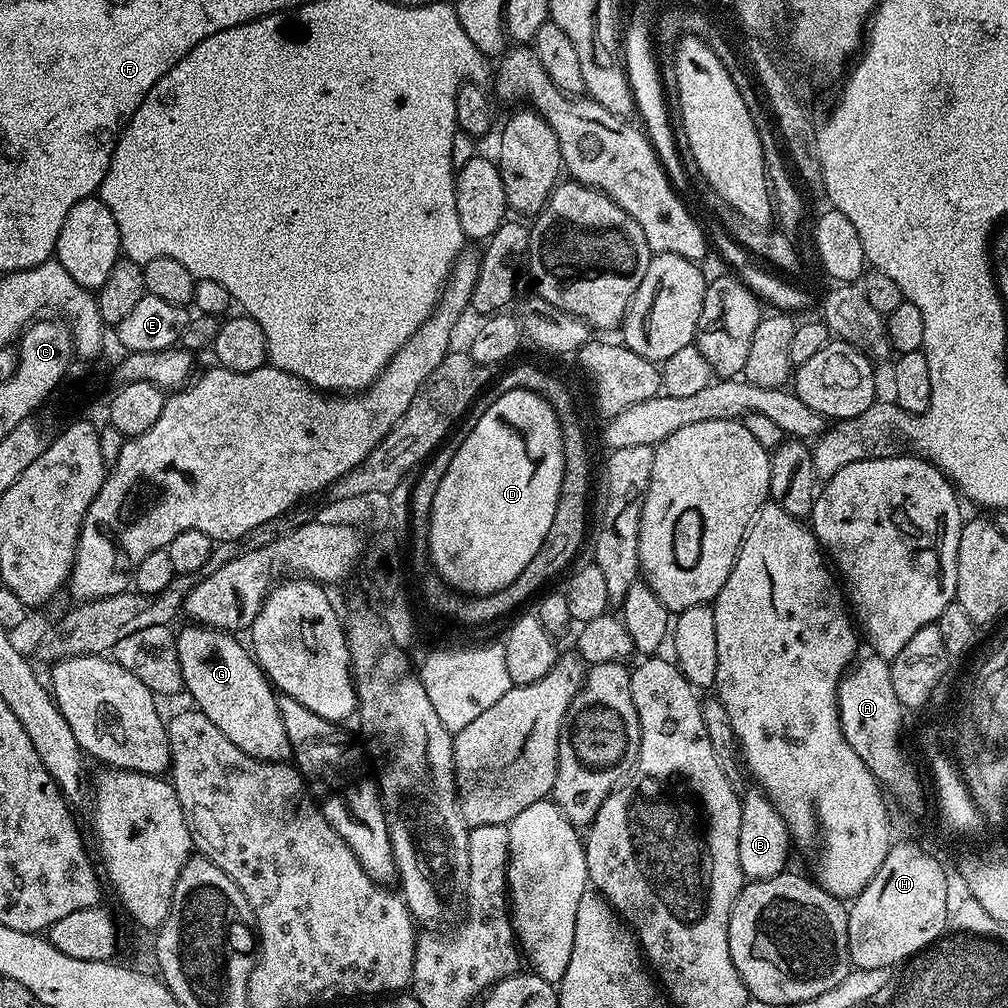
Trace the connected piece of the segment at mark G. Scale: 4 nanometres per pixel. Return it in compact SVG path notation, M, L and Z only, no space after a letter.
M195 622L185 625L176 632L176 649L186 692L196 703L193 705L206 714L206 718L210 718L210 722L214 722L214 726L218 726L238 750L275 764L287 761L292 747L290 738L286 738L286 726L282 726L282 714L276 701L278 692L256 663L255 655L245 645L244 649L233 633L206 628Z

